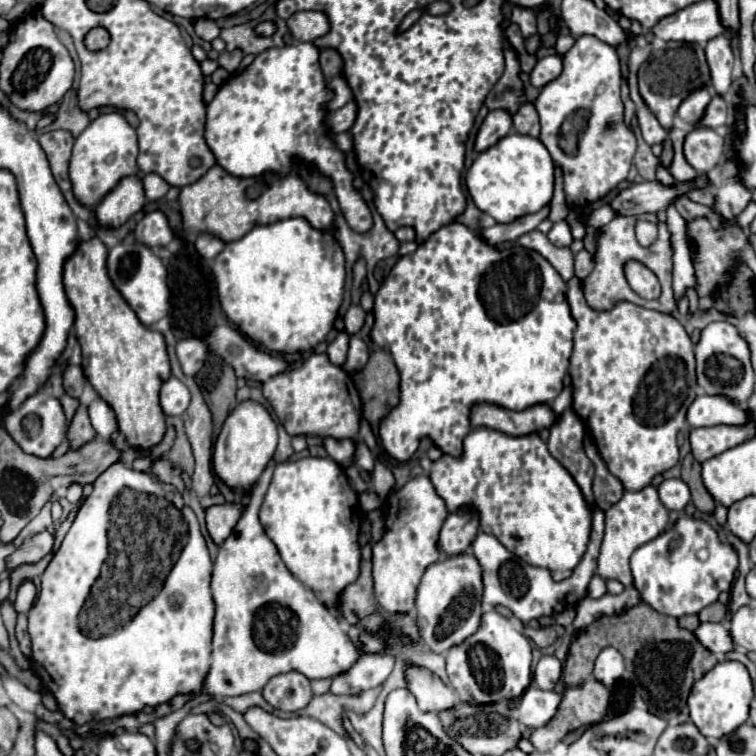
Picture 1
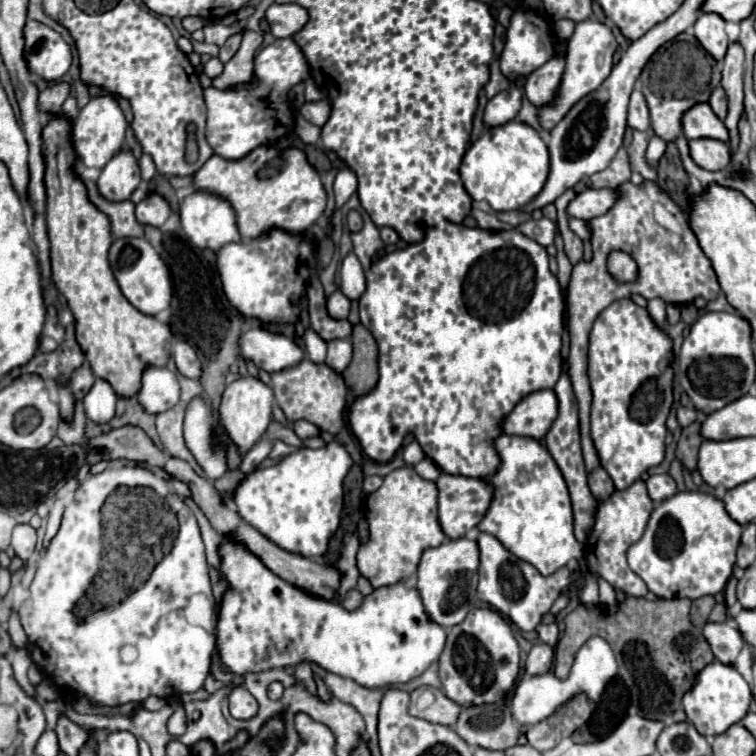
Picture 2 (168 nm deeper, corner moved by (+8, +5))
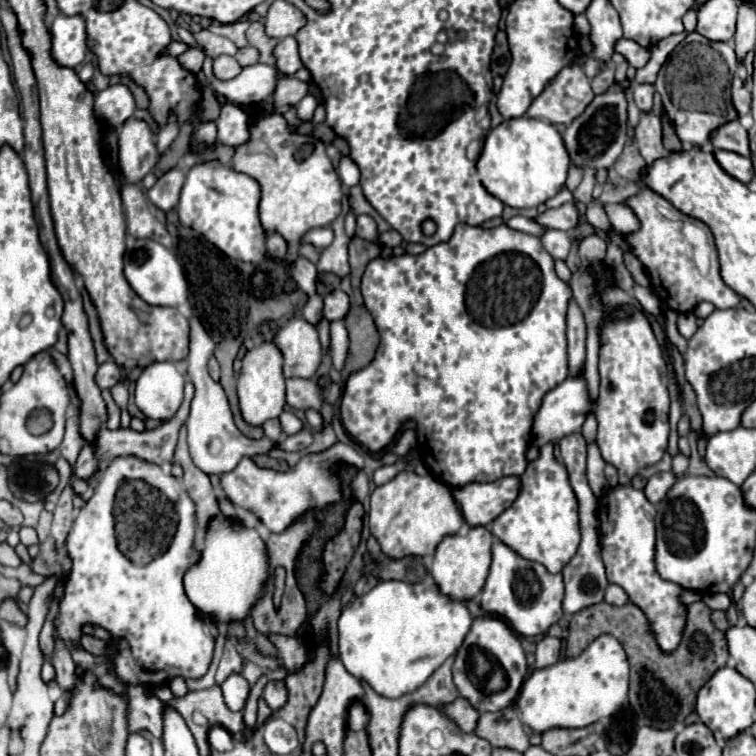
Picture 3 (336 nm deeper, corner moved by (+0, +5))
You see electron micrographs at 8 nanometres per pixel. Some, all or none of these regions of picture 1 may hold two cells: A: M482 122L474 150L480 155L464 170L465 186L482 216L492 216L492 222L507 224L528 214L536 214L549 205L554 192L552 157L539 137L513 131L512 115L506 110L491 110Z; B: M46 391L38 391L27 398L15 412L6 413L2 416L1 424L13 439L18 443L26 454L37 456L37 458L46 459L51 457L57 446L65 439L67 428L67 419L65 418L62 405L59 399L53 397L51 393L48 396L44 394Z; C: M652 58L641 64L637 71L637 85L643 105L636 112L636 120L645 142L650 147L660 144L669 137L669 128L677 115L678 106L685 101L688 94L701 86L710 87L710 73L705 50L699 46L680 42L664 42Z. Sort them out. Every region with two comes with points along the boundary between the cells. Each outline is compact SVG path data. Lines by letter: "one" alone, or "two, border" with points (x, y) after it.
A: two, border (512, 131), (496, 141), (480, 153)
B: one
C: two, border (643, 105), (655, 118), (668, 130)

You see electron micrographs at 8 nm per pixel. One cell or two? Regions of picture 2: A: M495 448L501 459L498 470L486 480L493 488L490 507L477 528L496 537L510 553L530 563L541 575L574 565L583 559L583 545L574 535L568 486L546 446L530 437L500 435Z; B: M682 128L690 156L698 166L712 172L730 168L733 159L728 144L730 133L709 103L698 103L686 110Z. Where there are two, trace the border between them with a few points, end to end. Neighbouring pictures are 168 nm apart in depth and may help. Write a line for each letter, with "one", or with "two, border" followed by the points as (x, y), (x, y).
A: one
B: two, border (688, 141), (692, 138), (715, 138), (727, 143)

